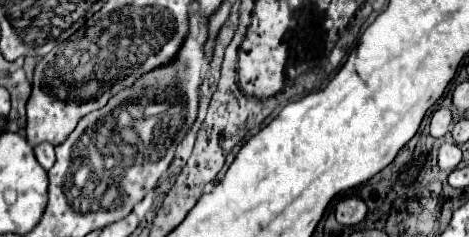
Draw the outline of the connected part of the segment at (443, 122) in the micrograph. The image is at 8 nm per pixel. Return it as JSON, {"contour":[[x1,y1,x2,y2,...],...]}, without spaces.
{"contour":[[437,109,431,117,431,137,443,137,451,125,451,109]]}

